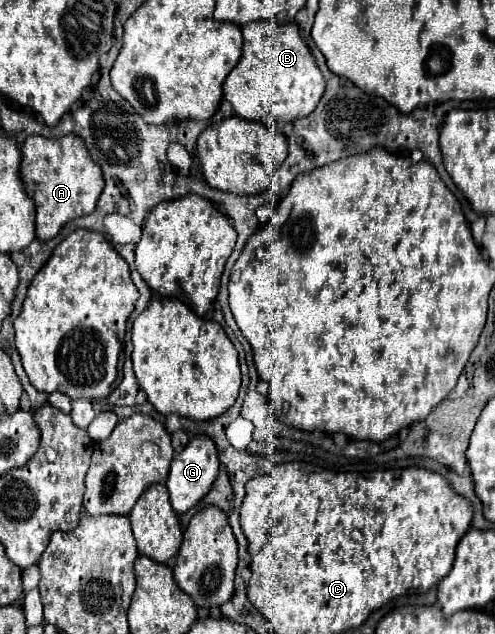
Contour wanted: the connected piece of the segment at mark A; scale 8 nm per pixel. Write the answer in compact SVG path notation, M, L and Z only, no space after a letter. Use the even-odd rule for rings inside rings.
M71 134L63 138L29 136L21 144L19 176L35 202L35 236L43 242L57 236L67 222L91 214L105 186L101 168L91 160L81 138Z

